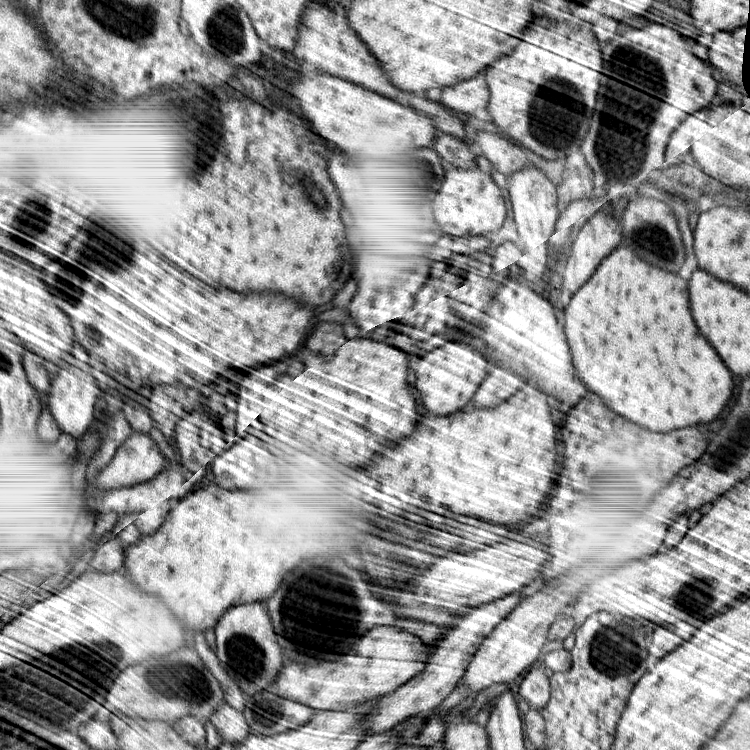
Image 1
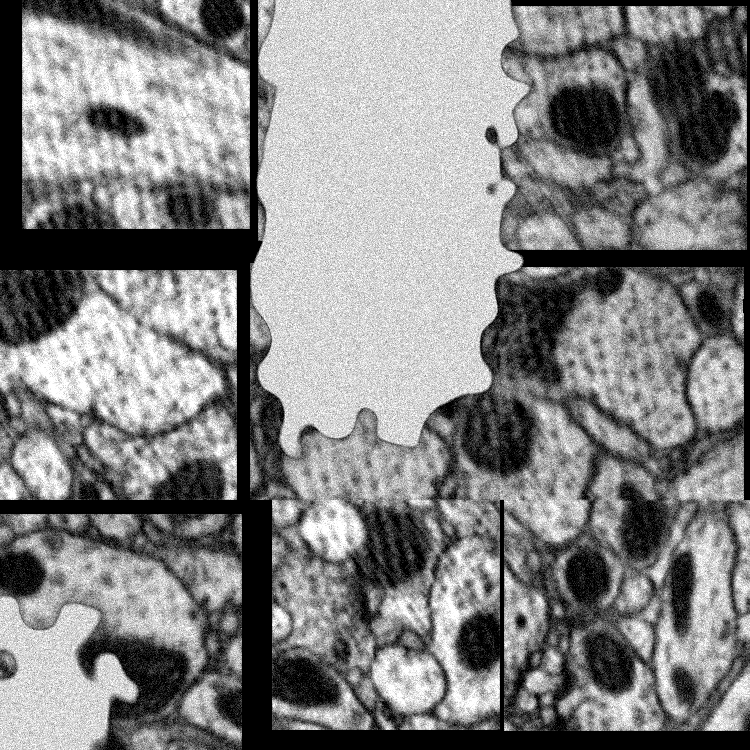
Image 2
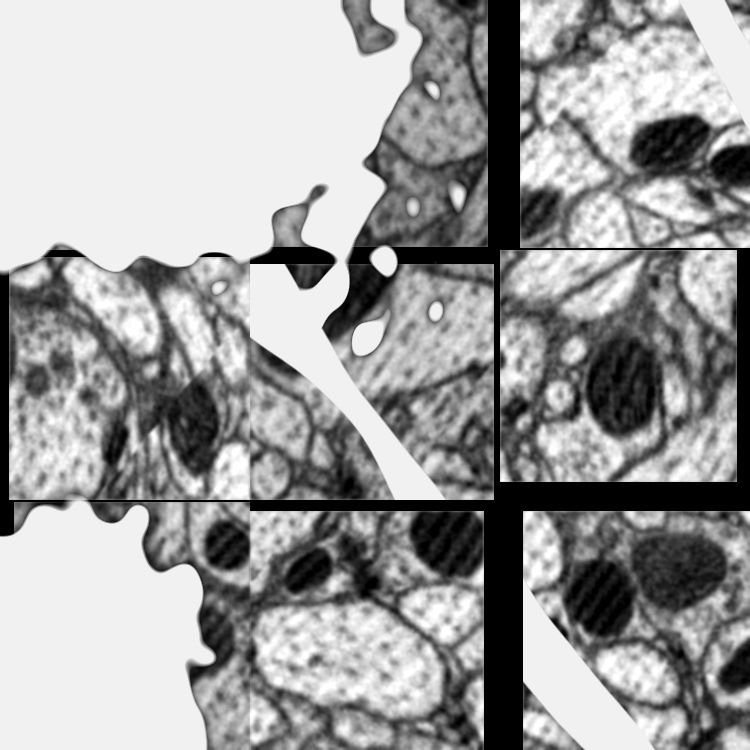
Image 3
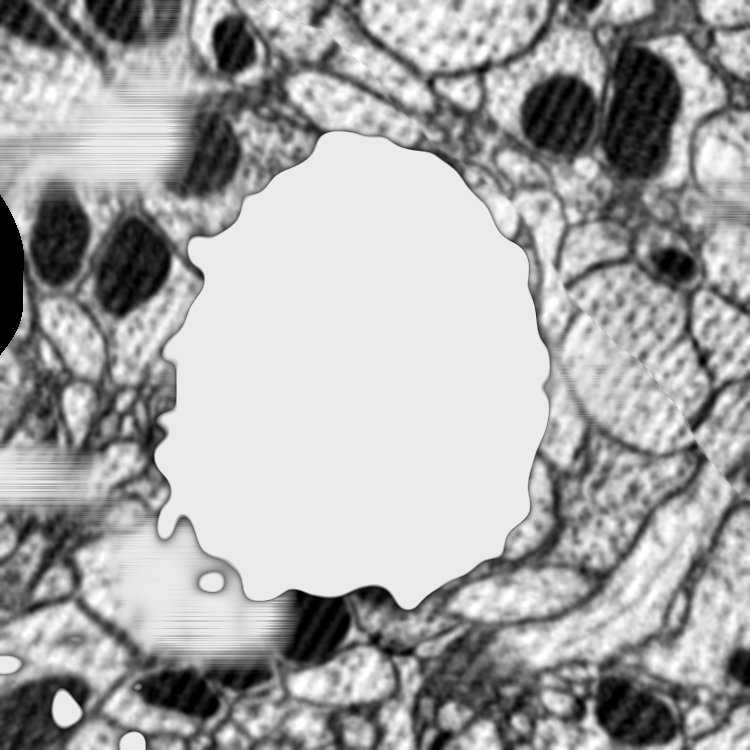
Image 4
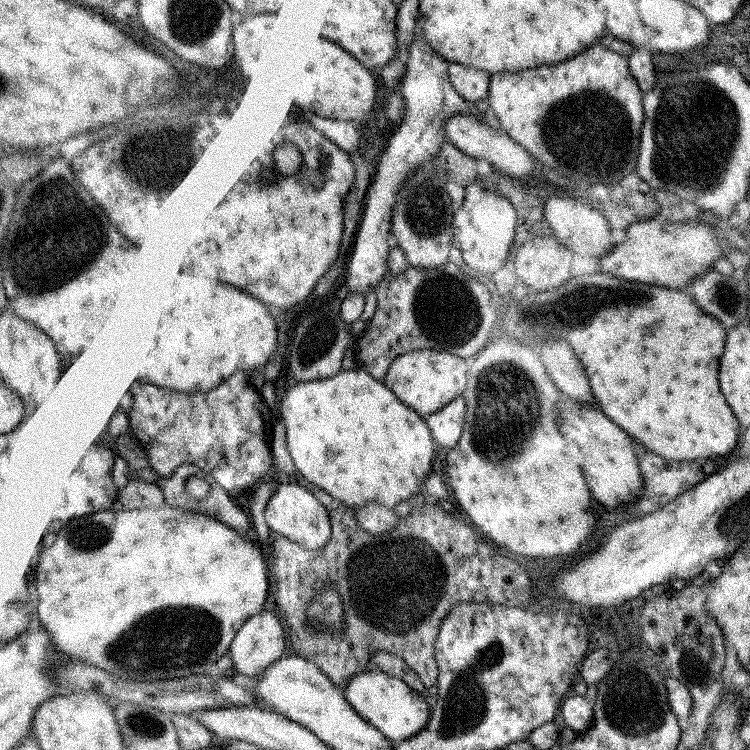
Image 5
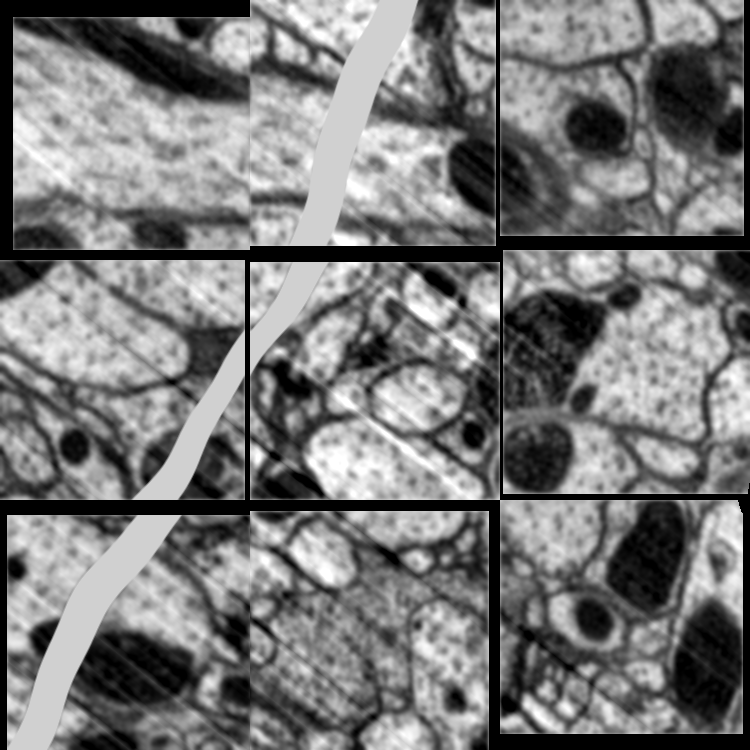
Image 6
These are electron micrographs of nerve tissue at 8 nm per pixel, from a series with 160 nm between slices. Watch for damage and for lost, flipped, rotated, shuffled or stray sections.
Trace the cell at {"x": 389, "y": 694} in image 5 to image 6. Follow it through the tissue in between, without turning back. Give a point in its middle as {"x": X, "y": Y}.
{"x": 399, "y": 745}

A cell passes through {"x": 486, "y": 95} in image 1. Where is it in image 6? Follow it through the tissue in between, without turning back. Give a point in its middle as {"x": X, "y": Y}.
{"x": 476, "y": 74}

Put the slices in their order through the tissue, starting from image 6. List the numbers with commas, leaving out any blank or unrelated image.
6, 2, 5, 3, 4, 1

